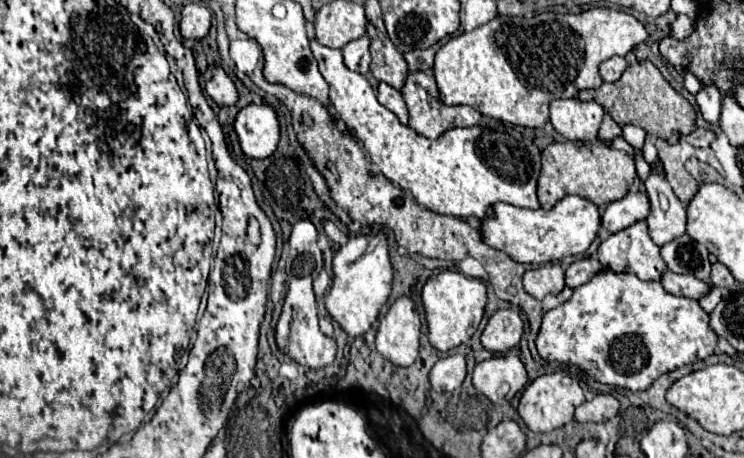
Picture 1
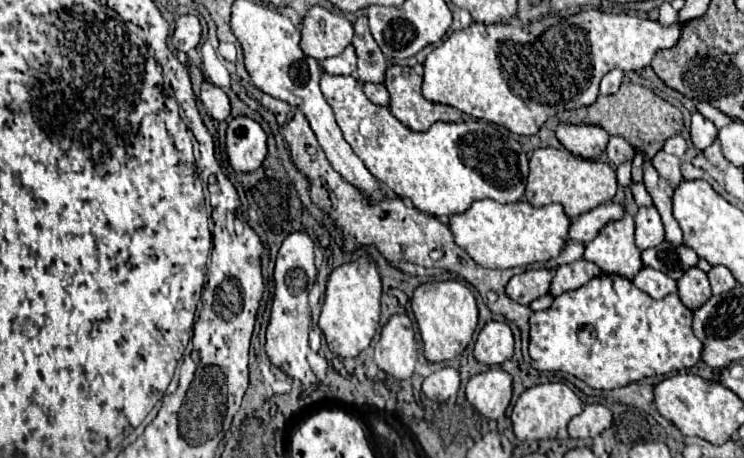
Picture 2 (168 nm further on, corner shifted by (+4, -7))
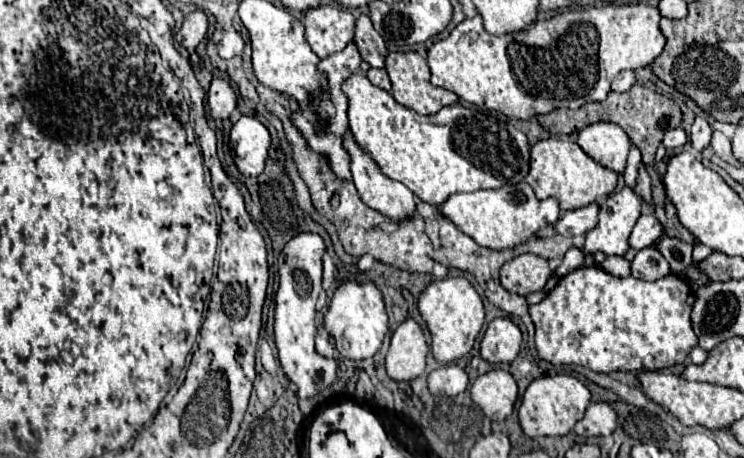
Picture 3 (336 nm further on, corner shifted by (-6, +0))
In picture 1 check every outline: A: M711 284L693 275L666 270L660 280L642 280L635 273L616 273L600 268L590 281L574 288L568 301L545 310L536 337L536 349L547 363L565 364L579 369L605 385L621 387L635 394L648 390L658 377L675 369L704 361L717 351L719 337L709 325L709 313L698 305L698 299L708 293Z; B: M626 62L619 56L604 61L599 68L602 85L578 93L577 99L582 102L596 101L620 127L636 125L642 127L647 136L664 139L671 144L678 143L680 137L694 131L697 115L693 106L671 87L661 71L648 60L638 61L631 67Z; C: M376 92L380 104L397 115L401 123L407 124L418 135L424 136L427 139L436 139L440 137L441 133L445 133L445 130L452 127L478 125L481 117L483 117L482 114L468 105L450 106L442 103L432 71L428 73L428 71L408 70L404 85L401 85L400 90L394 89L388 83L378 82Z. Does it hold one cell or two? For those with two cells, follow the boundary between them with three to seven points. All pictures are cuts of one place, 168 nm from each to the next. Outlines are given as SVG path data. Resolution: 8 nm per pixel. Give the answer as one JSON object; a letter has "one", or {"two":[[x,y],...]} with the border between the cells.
{"A":{"two":[[658,281],[666,291],[672,294],[688,296],[697,300]]},"B":{"two":[[627,66],[616,80],[603,82]]},"C":{"two":[[400,90],[400,96],[407,109],[407,124]]}}

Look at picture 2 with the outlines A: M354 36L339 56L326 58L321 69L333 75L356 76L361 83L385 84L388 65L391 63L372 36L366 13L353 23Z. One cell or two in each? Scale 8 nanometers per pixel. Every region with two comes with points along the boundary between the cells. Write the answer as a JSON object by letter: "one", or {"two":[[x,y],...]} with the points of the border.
{"A":{"two":[[352,43],[357,57],[356,75]]}}

